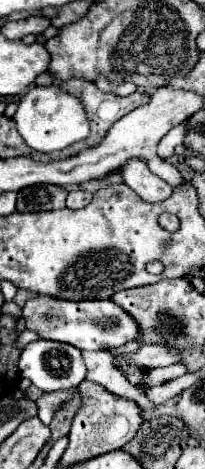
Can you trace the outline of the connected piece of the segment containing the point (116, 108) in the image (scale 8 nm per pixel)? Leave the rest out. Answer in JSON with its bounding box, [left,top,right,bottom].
[44,79,148,162]

